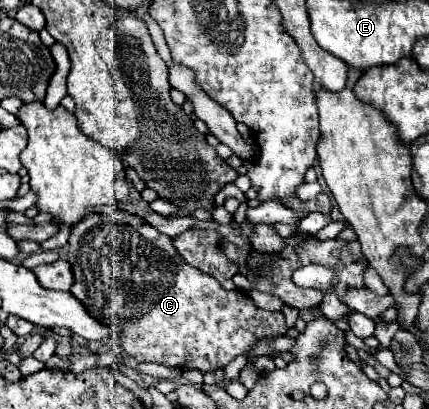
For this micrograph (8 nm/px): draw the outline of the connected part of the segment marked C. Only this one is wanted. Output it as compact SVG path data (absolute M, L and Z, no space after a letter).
M115 212L111 216L107 214L87 214L85 218L81 218L75 226L71 226L71 236L69 236L69 264L71 264L71 270L73 270L73 286L71 286L71 294L87 308L87 312L107 324L107 326L115 326L121 330L121 348L137 358L137 362L157 362L157 364L163 364L163 366L169 366L169 368L183 368L183 370L189 370L189 368L197 368L201 374L205 372L213 372L213 370L219 370L219 368L225 368L233 358L245 354L247 350L251 350L259 340L263 340L265 336L285 336L287 334L287 326L285 326L285 316L281 312L267 312L267 310L261 310L253 304L253 300L241 292L241 290L225 290L219 282L215 282L215 278L211 278L209 274L189 266L181 256L179 252L173 248L173 242L169 236L157 232L153 226L149 226L143 218L139 216L133 216L133 214L127 214L127 212Z

